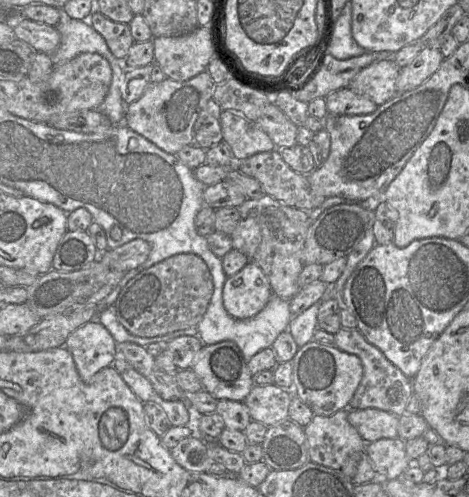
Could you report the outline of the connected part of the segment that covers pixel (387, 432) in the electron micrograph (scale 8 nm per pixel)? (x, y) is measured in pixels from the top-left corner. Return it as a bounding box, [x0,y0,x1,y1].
[348,408,399,443]

